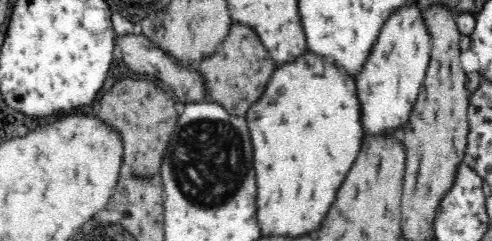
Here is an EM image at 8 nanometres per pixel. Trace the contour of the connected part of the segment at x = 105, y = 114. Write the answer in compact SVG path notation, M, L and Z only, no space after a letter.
M129 76L117 78L113 88L107 94L103 94L99 104L101 108L97 112L101 120L113 124L121 132L123 150L125 150L122 162L129 164L134 175L141 178L153 176L155 172L159 172L163 152L177 124L177 118L181 114L178 109L179 102L173 100L154 82L155 79L150 76L139 79Z

